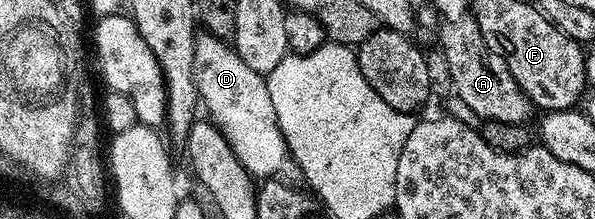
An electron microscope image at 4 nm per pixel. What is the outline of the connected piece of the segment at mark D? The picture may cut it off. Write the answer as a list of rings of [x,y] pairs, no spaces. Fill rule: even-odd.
[[[202,32],[195,37],[193,54],[193,78],[195,80],[198,97],[207,108],[207,115],[216,127],[228,140],[228,145],[233,150],[240,164],[249,172],[251,177],[265,178],[290,178],[297,173],[295,161],[292,159],[285,142],[281,128],[278,126],[277,115],[274,114],[274,106],[270,101],[267,79],[259,72],[251,70],[246,62],[242,61],[235,47],[232,47],[225,39]]]

